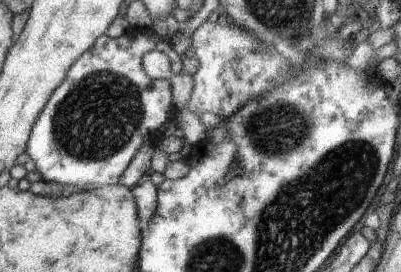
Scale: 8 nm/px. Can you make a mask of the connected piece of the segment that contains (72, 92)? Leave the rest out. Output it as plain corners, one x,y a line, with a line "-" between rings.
129,30
129,33
117,38
111,38
106,33
100,35
94,44
74,61
62,84
50,94
32,127
25,150
34,160
42,180
82,187
83,190
87,190
89,184
96,187
116,185
144,142
154,137
154,133
160,134
159,131
166,122
176,120
179,110
172,101
170,80
153,79
144,70
142,61
147,52
163,52
170,59
173,74
177,75
184,70
183,57
172,49
168,39
160,40
156,35
147,36
146,31

